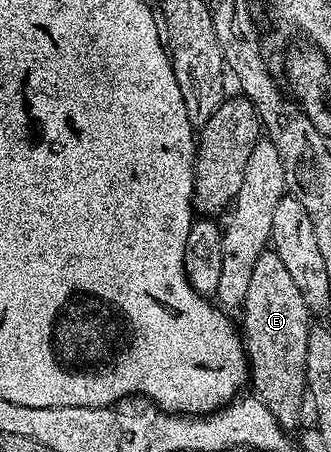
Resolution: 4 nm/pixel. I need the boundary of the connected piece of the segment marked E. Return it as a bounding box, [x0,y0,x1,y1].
[242,250,310,429]

